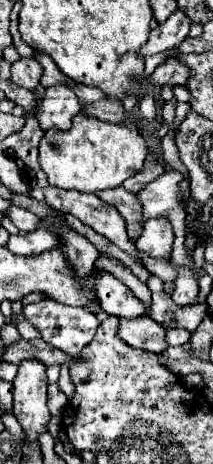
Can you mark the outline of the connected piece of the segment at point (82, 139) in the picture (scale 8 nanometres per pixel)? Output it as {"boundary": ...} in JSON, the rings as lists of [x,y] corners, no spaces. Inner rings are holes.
{"boundary":[[[82,113],[74,117],[72,129],[48,129],[40,141],[40,165],[48,175],[50,185],[60,189],[76,189],[82,193],[120,187],[128,177],[142,169],[146,155],[148,145],[136,131]]]}

